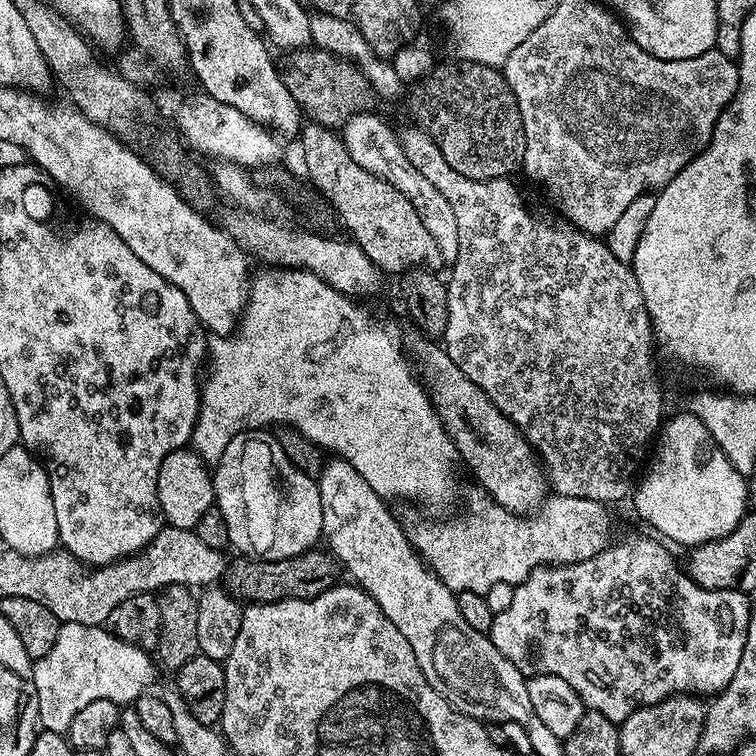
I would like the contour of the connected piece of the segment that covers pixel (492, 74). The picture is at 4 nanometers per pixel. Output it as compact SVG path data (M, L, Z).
M469 60L455 63L437 63L425 80L411 85L406 96L408 112L412 115L411 123L421 128L438 146L438 150L442 150L446 162L450 162L458 174L466 174L466 178L502 180L511 177L511 172L519 173L526 154L526 130L522 126L518 98L514 98L514 90L510 90L503 71Z

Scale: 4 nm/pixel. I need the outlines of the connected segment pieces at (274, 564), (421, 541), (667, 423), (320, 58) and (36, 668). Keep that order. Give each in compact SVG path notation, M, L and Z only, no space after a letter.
M313 550L285 560L236 558L233 564L231 561L225 567L222 584L231 596L241 602L269 604L279 600L309 600L336 587L341 579L340 572L342 576L341 565L331 552Z
M472 486L468 497L464 500L465 512L453 518L449 524L435 524L432 520L420 520L413 528L407 529L408 541L416 547L424 563L452 592L487 593L490 586L498 586L498 582L510 585L520 584L535 568L555 566L558 564L577 564L598 555L608 547L613 539L608 529L608 512L605 505L590 498L574 498L573 496L549 495L535 514L517 516L497 504L494 497L489 496L483 488Z
M691 414L684 416L669 415L663 421L662 427L654 440L654 451L639 477L638 483L634 488L634 497L636 496L636 512L653 528L653 533L659 534L665 541L673 540L676 544L688 544L695 546L705 544L711 540L722 538L738 526L738 522L749 511L748 503L748 481L745 473L736 469L726 458L726 454L714 442L710 430Z
M315 46L298 48L285 56L288 57L284 64L282 60L279 65L280 77L286 90L294 94L294 102L298 102L301 113L311 123L318 124L321 128L340 130L346 122L350 122L350 118L373 107L372 84L366 82L362 70L348 60L332 52L321 52Z
M61 623L50 654L32 665L43 731L66 734L78 710L89 702L109 700L121 706L131 705L151 689L148 687L156 676L155 667L153 657L145 649L122 642L107 627Z

